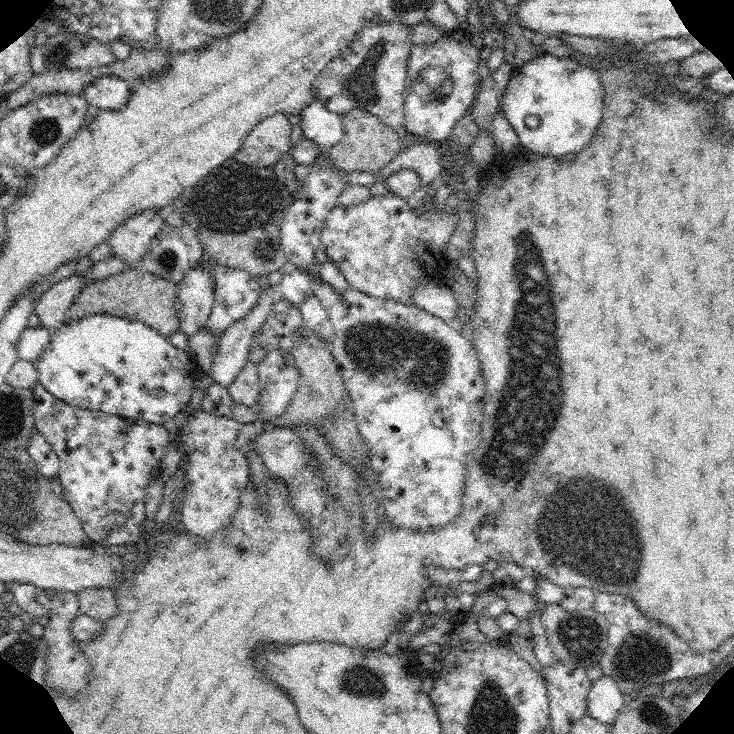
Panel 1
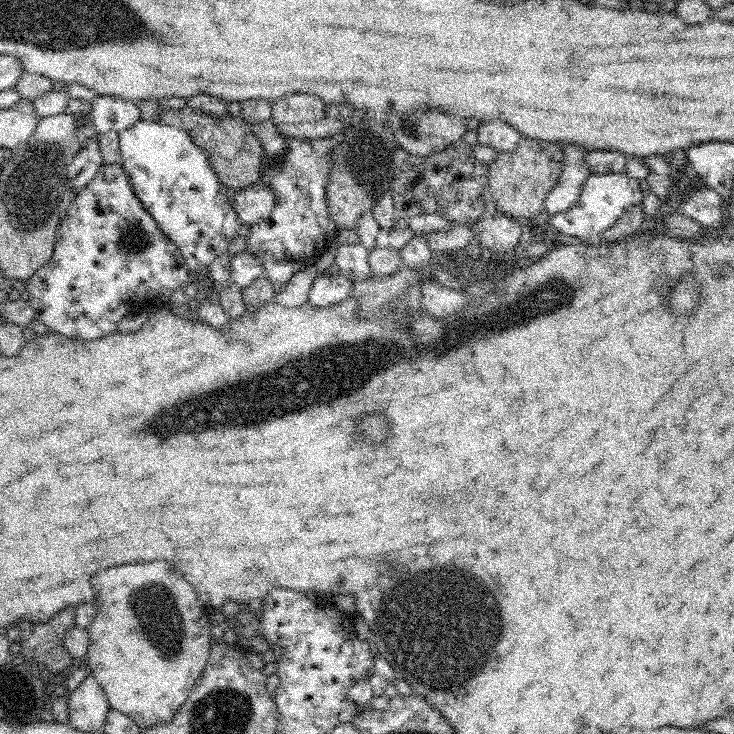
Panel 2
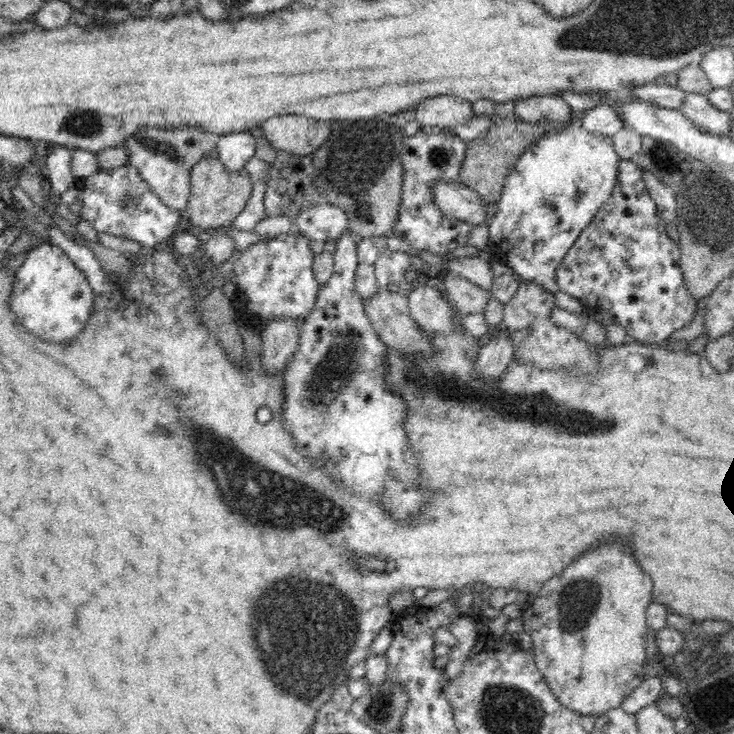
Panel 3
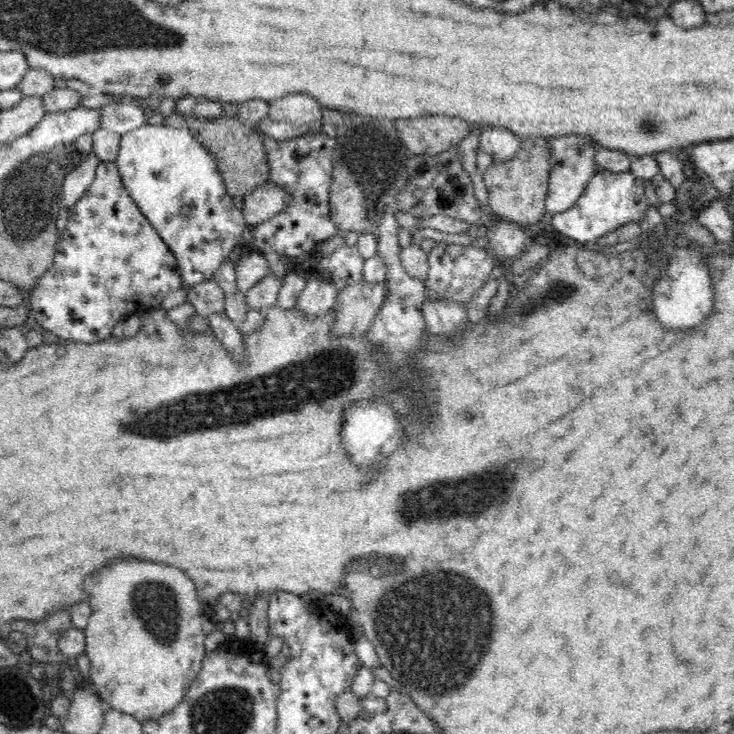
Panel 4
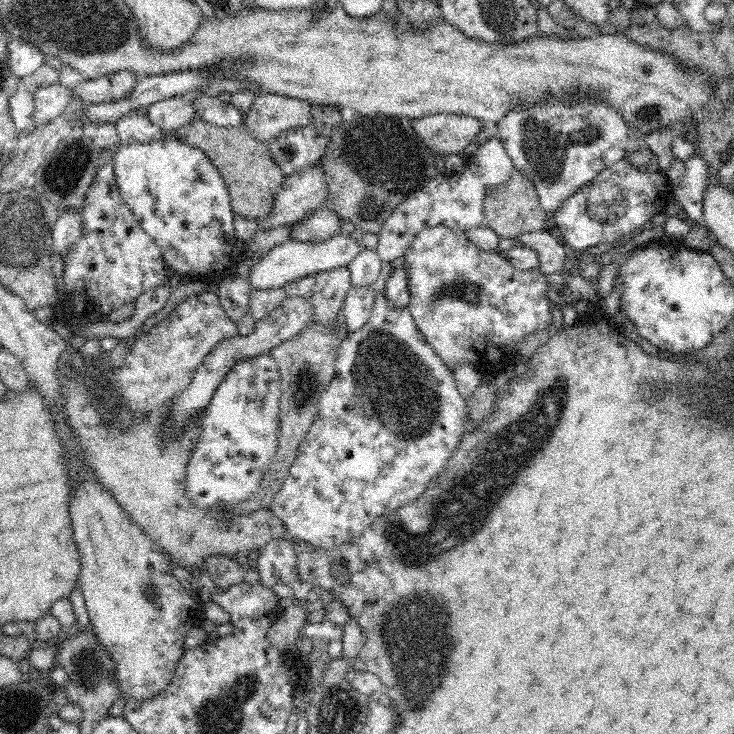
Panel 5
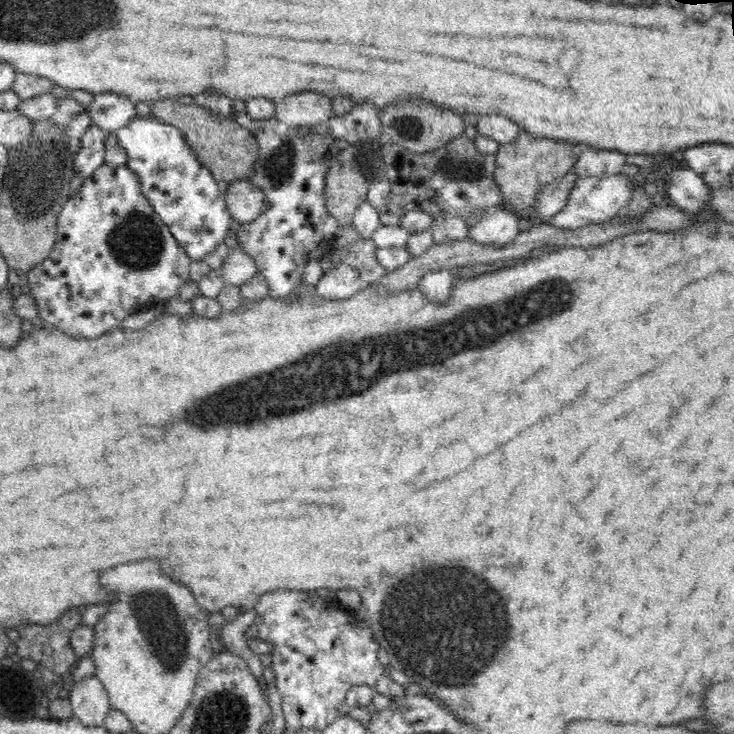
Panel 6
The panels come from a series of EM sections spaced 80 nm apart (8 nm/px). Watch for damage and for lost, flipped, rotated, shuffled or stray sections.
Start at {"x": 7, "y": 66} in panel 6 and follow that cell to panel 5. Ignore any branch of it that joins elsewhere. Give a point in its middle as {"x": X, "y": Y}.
{"x": 25, "y": 59}

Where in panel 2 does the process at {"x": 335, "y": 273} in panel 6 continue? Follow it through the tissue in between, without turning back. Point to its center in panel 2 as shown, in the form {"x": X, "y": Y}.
{"x": 329, "y": 290}

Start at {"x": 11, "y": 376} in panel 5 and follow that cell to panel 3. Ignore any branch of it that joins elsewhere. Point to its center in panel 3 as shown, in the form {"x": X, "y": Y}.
{"x": 724, "y": 354}

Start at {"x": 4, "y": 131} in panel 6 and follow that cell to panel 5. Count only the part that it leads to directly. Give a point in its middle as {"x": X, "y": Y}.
{"x": 50, "y": 102}

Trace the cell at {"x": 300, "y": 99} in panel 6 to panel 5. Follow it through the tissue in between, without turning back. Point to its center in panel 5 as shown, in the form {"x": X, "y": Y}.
{"x": 270, "y": 115}

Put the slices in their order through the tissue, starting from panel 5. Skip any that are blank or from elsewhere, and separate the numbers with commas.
5, 1, 3, 4, 2, 6

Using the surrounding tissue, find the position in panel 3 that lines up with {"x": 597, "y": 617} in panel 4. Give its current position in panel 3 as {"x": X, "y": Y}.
{"x": 136, "y": 617}

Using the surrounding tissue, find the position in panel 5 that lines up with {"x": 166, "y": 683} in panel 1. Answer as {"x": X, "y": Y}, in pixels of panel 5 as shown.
{"x": 6, "y": 467}

